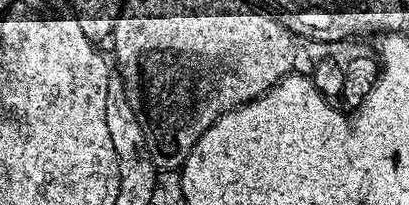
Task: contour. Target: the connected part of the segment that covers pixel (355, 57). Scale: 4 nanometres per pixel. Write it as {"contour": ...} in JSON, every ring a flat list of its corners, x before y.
{"contour":[[293,34,293,66,289,66,289,74,298,74,309,78,311,84,321,93,326,101,333,99,340,90,341,96,349,100,353,106,367,104,369,97,375,93,375,84,379,73,379,59,372,49,359,46,355,40,344,42,316,42,313,38,304,38]]}

